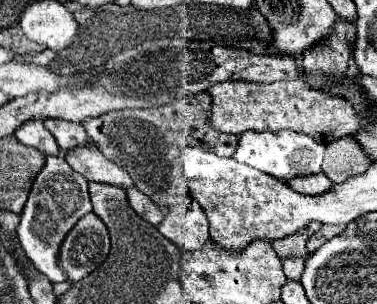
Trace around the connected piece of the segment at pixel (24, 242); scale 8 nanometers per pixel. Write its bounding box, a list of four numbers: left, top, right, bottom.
[16,156,92,282]

